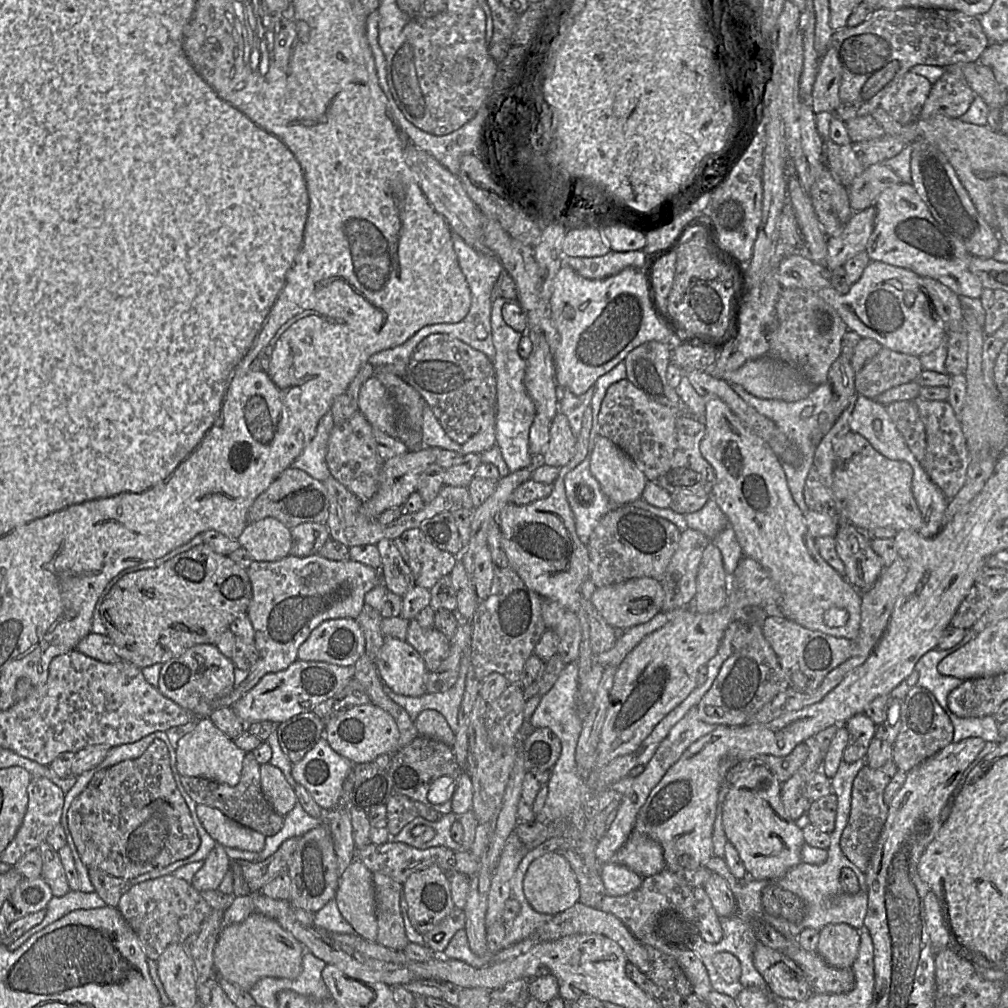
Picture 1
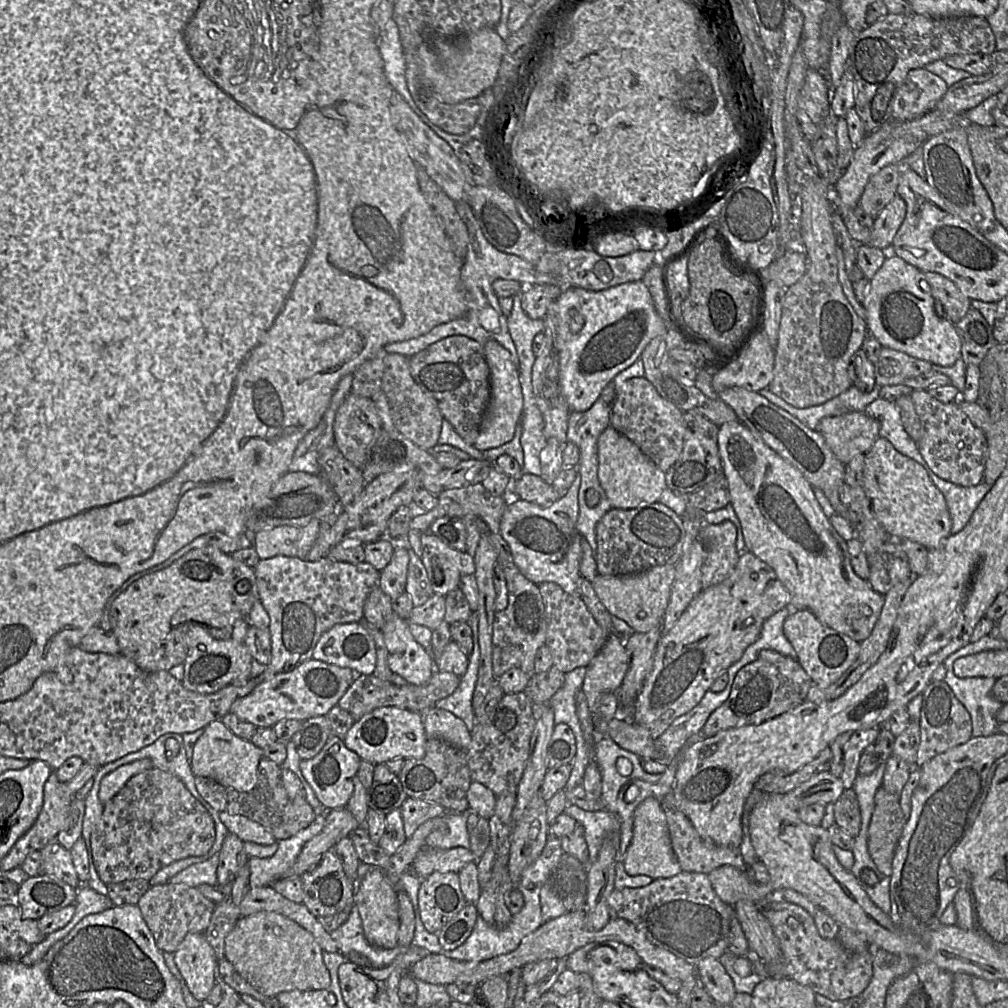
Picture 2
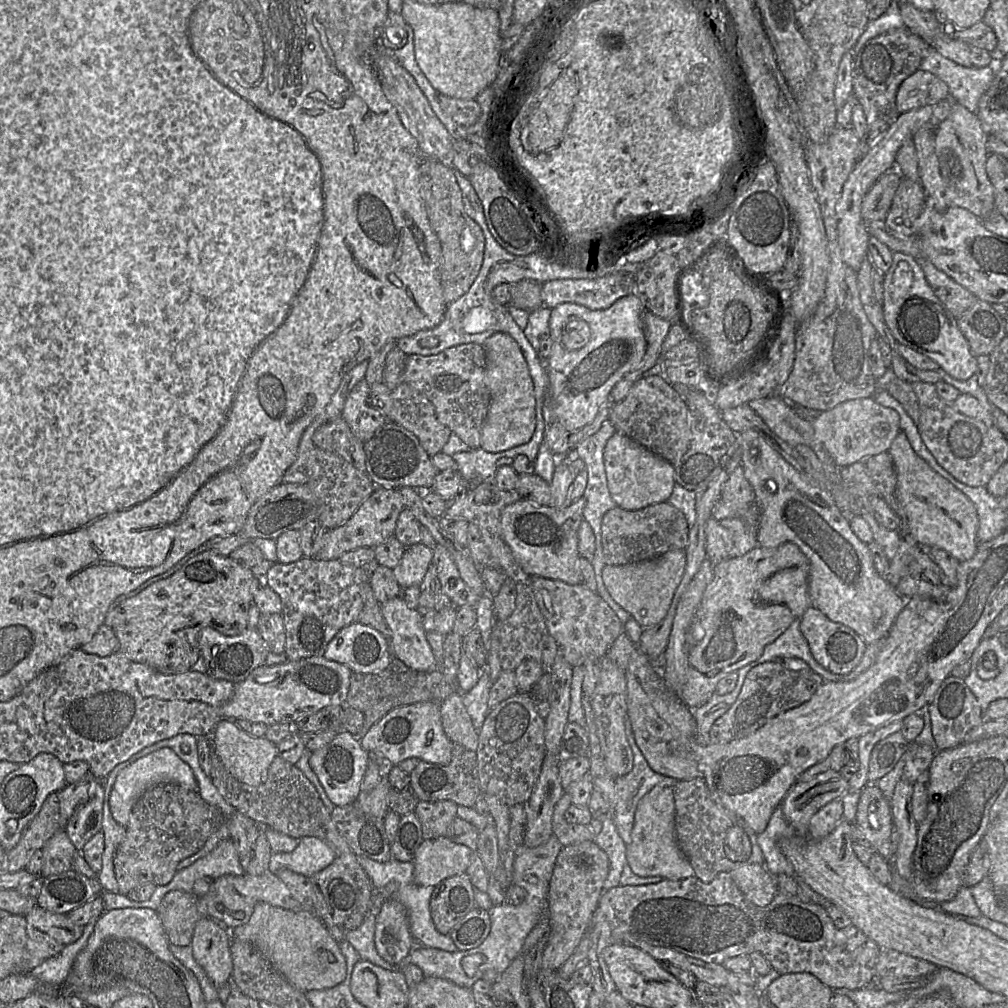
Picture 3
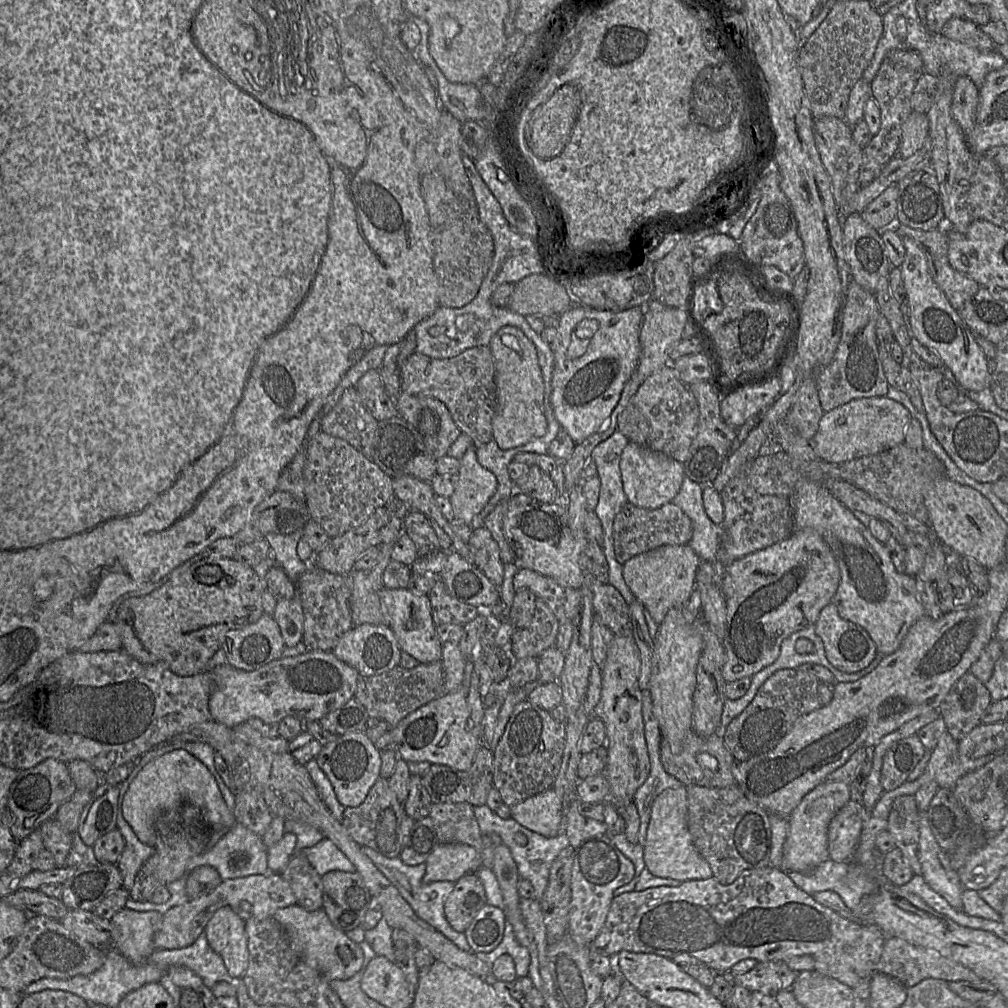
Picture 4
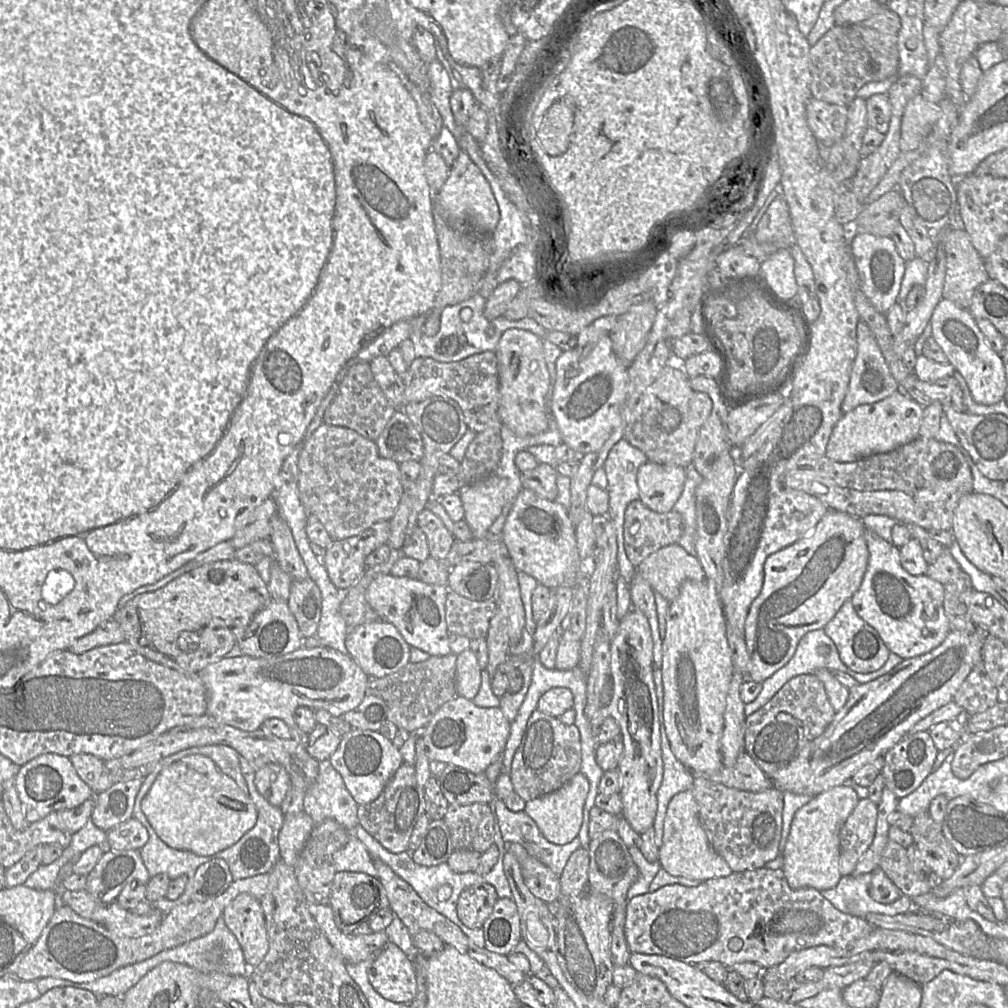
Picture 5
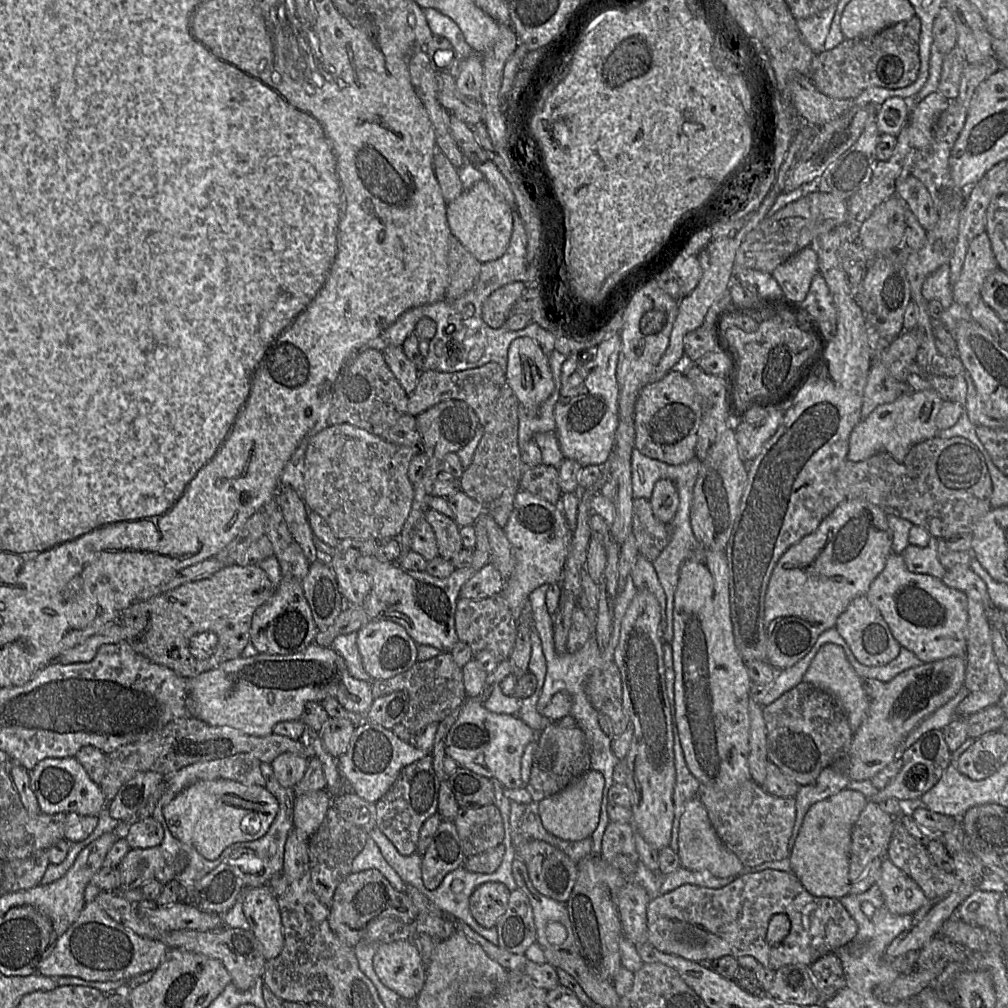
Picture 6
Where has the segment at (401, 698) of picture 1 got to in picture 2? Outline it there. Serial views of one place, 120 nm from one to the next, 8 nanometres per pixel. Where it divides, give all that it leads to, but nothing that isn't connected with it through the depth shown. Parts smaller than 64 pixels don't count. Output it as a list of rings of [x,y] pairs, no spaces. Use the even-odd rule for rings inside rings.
[[[473,642],[473,650],[469,655],[467,671],[461,677],[458,688],[448,697],[439,700],[433,707],[452,712],[465,722],[467,727],[473,729],[476,725],[475,711],[472,706],[472,698],[478,677],[480,662],[480,649],[478,642]]]

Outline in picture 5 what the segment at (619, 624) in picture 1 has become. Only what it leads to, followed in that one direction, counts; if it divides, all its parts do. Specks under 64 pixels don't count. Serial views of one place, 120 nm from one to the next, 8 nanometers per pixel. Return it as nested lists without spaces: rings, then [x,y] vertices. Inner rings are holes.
[[[672,544],[645,558],[636,567],[636,573],[650,584],[654,592],[671,602],[678,596],[685,581],[705,580],[702,569],[696,556],[690,555],[678,544]]]

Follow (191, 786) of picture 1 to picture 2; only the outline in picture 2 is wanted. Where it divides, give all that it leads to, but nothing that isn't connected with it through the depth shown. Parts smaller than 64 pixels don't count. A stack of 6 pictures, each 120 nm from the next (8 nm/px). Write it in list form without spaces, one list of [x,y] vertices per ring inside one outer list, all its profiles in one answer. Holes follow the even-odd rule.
[[[262,757],[258,765],[257,784],[246,792],[237,791],[204,776],[195,777],[195,786],[201,797],[216,811],[241,815],[257,822],[279,841],[307,828],[316,818],[314,809],[306,800],[303,788],[294,799],[288,797],[282,784],[282,769],[281,765]]]

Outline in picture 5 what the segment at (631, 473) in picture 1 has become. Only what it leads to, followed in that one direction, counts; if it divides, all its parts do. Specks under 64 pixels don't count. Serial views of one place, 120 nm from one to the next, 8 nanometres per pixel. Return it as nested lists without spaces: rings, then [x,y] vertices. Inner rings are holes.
[[[648,461],[637,471],[639,500],[652,511],[669,512],[681,495],[685,479],[682,467]]]

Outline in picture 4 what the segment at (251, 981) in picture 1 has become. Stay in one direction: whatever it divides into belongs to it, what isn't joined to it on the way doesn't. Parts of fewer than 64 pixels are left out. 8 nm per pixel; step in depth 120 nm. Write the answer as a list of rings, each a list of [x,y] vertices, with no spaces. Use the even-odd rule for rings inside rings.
[[[294,904],[277,909],[272,917],[285,929],[293,948],[304,962],[328,981],[348,979],[362,967],[364,951],[361,943],[354,942],[344,931],[333,926],[322,907],[310,911]]]

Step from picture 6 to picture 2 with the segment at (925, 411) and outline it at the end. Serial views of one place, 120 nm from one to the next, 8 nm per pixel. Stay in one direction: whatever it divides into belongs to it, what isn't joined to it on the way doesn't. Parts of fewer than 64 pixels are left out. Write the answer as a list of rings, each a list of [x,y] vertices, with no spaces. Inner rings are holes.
[[[849,412],[825,417],[816,431],[825,440],[833,455],[847,465],[852,459],[867,453],[880,437],[880,421],[863,412]]]

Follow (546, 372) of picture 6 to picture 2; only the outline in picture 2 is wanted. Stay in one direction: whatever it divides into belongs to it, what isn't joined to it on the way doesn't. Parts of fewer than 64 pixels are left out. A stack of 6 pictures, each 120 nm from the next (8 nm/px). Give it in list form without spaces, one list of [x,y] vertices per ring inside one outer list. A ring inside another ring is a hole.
[[[490,339],[484,345],[484,355],[490,370],[490,399],[473,445],[480,451],[497,448],[511,441],[523,411],[519,370],[512,362],[510,352],[496,340]]]

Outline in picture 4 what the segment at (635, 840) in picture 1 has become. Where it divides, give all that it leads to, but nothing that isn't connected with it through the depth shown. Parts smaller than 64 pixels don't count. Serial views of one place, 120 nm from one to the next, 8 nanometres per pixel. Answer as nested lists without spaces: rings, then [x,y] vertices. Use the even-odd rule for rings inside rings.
[[[686,786],[666,789],[655,798],[642,845],[646,869],[653,876],[670,878],[680,882],[712,878],[713,873],[709,863],[694,846],[687,818]]]

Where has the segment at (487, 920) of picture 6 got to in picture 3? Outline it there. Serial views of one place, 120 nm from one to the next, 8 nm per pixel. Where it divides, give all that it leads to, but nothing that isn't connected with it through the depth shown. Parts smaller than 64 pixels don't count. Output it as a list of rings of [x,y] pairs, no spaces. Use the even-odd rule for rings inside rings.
[[[464,872],[435,886],[430,899],[430,914],[435,928],[442,934],[451,929],[473,908],[476,889]]]

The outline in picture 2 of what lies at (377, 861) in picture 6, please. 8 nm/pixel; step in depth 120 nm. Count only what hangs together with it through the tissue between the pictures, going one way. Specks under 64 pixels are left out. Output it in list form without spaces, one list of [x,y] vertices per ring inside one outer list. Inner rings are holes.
[[[317,814],[315,820],[305,829],[290,838],[279,840],[277,851],[270,857],[249,857],[247,865],[250,870],[249,887],[272,884],[281,879],[295,863],[303,846],[322,832],[326,814]]]

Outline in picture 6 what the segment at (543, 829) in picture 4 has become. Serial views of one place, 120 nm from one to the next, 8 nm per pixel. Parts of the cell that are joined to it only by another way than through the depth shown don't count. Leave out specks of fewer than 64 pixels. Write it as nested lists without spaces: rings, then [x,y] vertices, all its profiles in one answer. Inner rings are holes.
[[[589,770],[557,794],[538,802],[543,827],[552,835],[568,841],[589,838],[596,828],[605,779],[602,773]]]

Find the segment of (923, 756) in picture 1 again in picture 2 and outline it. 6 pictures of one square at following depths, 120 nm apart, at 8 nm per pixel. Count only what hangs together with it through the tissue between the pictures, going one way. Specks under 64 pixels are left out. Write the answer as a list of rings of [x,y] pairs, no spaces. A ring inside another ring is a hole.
[[[932,680],[921,695],[920,744],[917,750],[916,767],[921,767],[934,756],[970,740],[973,728],[969,712],[943,680]]]

